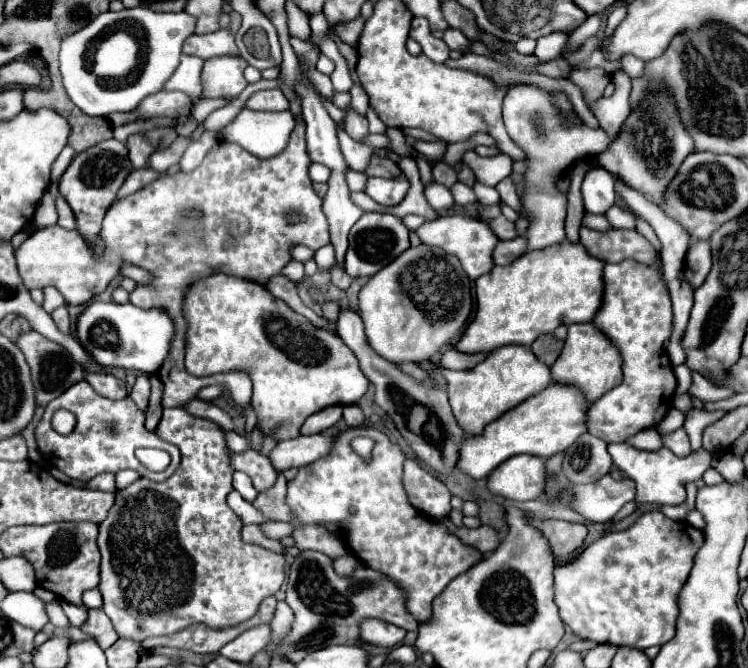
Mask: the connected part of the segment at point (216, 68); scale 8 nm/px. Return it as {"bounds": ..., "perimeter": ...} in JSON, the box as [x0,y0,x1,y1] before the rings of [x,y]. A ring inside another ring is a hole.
{"bounds":[202,57,248,99],"perimeter":[[[212,57],[204,63],[202,69],[202,97],[222,99],[222,97],[236,97],[248,81],[244,79],[246,61],[240,57]]]}

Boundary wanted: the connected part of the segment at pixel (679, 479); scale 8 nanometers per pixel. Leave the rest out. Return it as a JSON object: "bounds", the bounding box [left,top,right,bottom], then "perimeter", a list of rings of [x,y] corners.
{"bounds":[608,443,713,505],"perimeter":[[[612,443],[608,451],[614,459],[614,465],[624,471],[630,479],[636,481],[636,501],[638,503],[660,503],[660,505],[680,505],[686,499],[686,485],[694,479],[700,479],[702,473],[712,465],[713,454],[703,447],[688,457],[676,457],[668,447],[660,451],[636,451],[628,443]]]}

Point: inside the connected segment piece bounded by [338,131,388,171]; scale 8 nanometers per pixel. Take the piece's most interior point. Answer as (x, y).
(356, 155)

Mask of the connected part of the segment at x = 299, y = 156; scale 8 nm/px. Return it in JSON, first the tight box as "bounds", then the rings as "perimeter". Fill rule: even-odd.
{"bounds":[16,115,330,415],"perimeter":[[[294,115],[294,119],[296,131],[292,131],[286,151],[272,159],[260,159],[240,145],[222,139],[206,153],[202,165],[194,171],[178,171],[174,175],[160,173],[156,181],[116,201],[102,221],[100,239],[104,249],[98,257],[94,257],[92,245],[76,229],[68,231],[60,225],[52,225],[34,231],[16,251],[18,273],[24,285],[28,289],[52,285],[62,293],[66,305],[84,305],[106,291],[111,279],[120,275],[126,263],[154,273],[156,281],[138,285],[130,293],[130,303],[140,309],[168,311],[170,319],[176,323],[172,351],[158,371],[164,383],[162,405],[182,407],[196,397],[200,387],[222,385],[246,415],[252,395],[252,383],[246,373],[194,377],[184,369],[186,321],[182,317],[182,297],[194,281],[216,271],[266,283],[290,261],[288,247],[292,243],[304,243],[308,247],[330,243],[322,199],[314,193],[308,177],[310,159],[306,155],[304,117]],[[290,213],[304,219],[288,223]]]}

